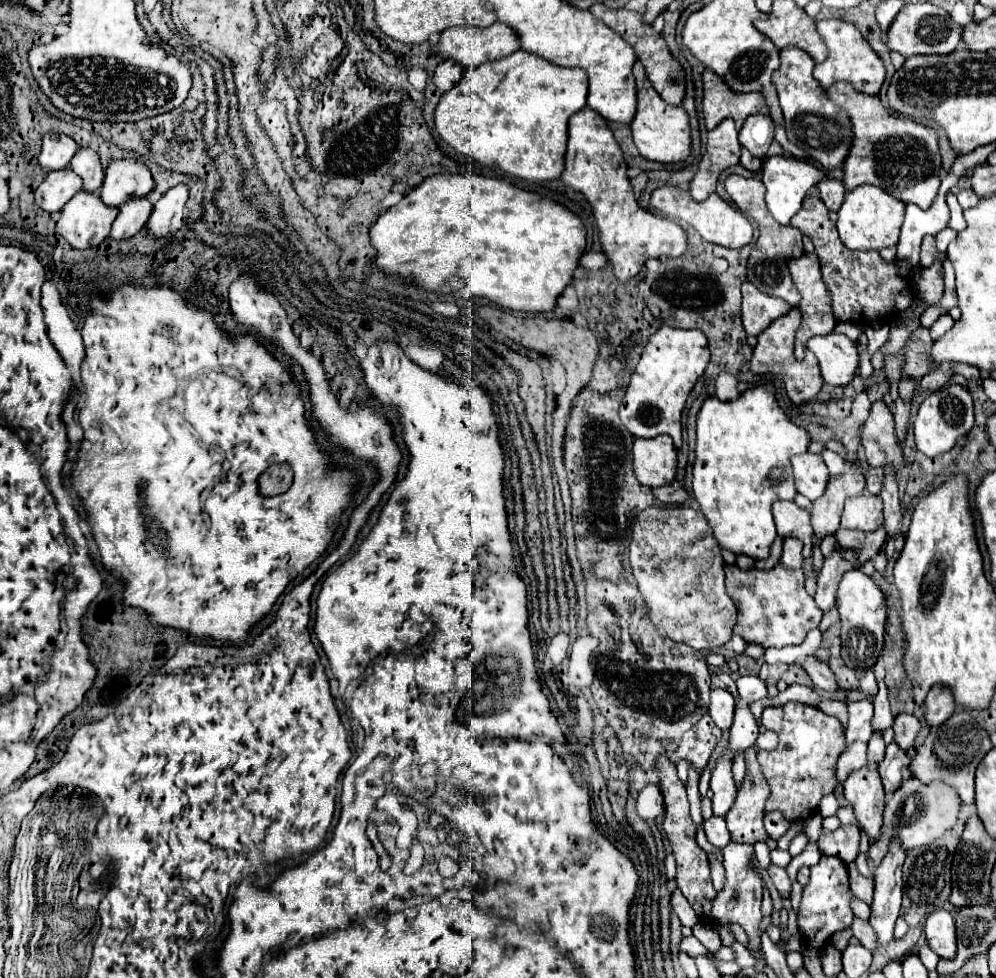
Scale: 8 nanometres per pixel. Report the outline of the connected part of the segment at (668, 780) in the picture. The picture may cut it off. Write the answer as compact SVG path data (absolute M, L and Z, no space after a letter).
M661 755L657 759L657 767L661 771L661 789L663 789L665 811L667 811L665 821L663 821L663 831L667 833L669 841L671 841L673 855L675 855L675 861L677 861L677 887L683 891L685 899L691 903L691 907L699 915L701 923L711 925L711 903L717 897L717 891L713 889L713 883L711 883L707 853L699 847L699 843L695 839L697 831L695 831L695 823L691 821L691 815L689 815L689 799L687 799L687 793L685 793L685 785L679 781L675 765L669 763L669 759L665 755Z

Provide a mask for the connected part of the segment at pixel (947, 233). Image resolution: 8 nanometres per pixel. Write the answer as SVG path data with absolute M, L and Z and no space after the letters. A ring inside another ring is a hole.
M945 229L945 231L941 231L935 239L937 239L937 249L941 251L941 253L945 253L947 251L947 245L953 241L957 237L957 231L953 231L953 229Z

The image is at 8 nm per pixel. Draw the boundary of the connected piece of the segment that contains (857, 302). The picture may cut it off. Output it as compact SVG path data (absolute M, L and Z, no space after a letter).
M805 197L803 199L803 207L797 211L797 215L791 219L793 227L799 227L801 233L809 235L813 245L815 245L815 253L821 261L821 273L823 273L823 281L829 285L831 291L831 299L833 299L833 313L837 315L837 321L865 321L865 325L881 319L881 315L889 315L889 313L899 313L905 311L911 305L911 291L909 291L909 283L905 279L899 277L899 271L895 267L895 263L885 263L877 251L851 251L847 249L841 239L839 233L835 229L835 223L829 219L829 211L825 207L825 203L817 197Z

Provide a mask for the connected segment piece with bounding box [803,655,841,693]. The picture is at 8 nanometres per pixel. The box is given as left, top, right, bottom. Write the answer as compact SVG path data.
M813 655L803 661L803 669L805 669L807 675L813 679L815 687L819 687L819 689L823 689L823 691L827 691L827 693L839 693L839 691L841 691L841 687L837 685L835 675L833 675L833 671L829 669L829 665L817 661Z

